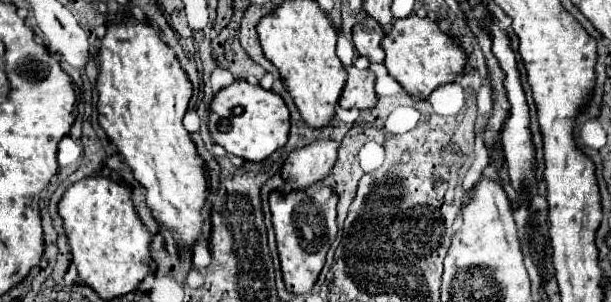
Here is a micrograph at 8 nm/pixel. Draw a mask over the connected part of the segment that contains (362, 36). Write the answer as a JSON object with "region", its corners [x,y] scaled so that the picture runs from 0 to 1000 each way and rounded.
{"region":[[[599,56],[579,89],[579,149],[606,209],[628,209],[628,162],[622,156],[625,129],[628,103],[609,56]]]}

